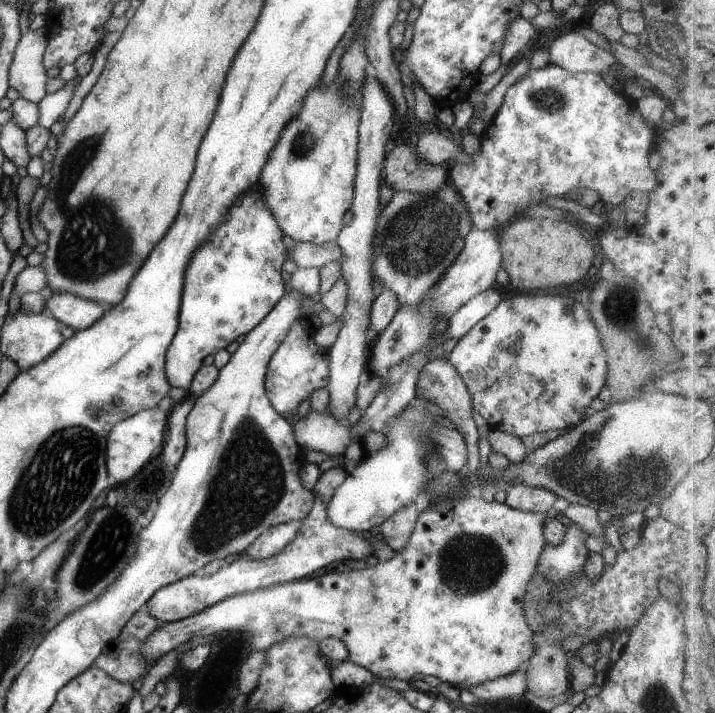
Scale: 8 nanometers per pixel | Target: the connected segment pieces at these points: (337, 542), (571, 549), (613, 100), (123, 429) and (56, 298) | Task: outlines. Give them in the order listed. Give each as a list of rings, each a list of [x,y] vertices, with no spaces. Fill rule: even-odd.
[[[312,492],[312,494],[314,496],[312,507],[306,517],[299,521],[298,533],[278,553],[264,559],[245,560],[245,558],[239,557],[225,568],[218,569],[214,574],[205,576],[201,572],[197,572],[162,586],[146,602],[147,612],[162,623],[178,621],[201,612],[204,608],[223,600],[225,597],[299,580],[333,561],[347,560],[348,558],[366,561],[366,558],[373,556],[373,548],[369,541],[362,537],[358,531],[334,527],[327,520],[326,505],[316,493]]]
[[[576,524],[565,528],[558,545],[544,544],[535,567],[535,571],[554,583],[572,581],[573,577],[583,573],[583,563],[589,554],[584,543],[588,535]]]
[[[546,63],[543,67],[538,69],[528,69],[517,82],[514,82],[505,91],[503,100],[498,106],[495,114],[492,116],[490,122],[485,126],[479,139],[479,151],[477,154],[471,156],[470,160],[473,166],[465,166],[461,164],[450,163],[447,166],[448,181],[451,183],[455,192],[461,197],[468,212],[470,213],[470,220],[472,226],[479,230],[489,230],[495,228],[507,220],[515,218],[520,209],[531,204],[540,204],[540,200],[547,197],[562,197],[567,198],[566,194],[573,188],[590,188],[599,194],[603,202],[609,204],[619,204],[629,192],[649,192],[655,186],[653,170],[647,165],[647,154],[651,148],[651,142],[656,133],[654,127],[649,126],[648,122],[643,118],[643,115],[638,111],[636,103],[625,93],[618,93],[613,91],[603,81],[599,73],[572,73],[562,69],[555,63]]]
[[[153,407],[140,410],[111,427],[106,442],[106,469],[107,474],[115,478],[117,486],[125,484],[135,472],[160,454],[166,432],[167,417],[167,411]]]
[[[43,290],[44,308],[51,311],[57,322],[74,331],[89,326],[103,312],[96,301],[71,293]]]

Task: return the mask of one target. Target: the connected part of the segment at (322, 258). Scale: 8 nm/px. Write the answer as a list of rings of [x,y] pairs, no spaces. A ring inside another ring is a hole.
[[[297,241],[291,248],[286,250],[286,258],[292,260],[297,268],[311,268],[311,266],[314,266],[320,269],[328,262],[340,262],[341,255],[340,248],[335,242],[315,246],[308,242]]]

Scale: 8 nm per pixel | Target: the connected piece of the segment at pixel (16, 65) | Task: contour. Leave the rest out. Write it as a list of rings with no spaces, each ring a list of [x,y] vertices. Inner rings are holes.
[[[19,15],[20,39],[16,44],[14,55],[8,70],[8,86],[15,88],[21,99],[38,103],[46,95],[46,68],[42,65],[42,54],[48,41],[48,30],[45,26],[37,30],[28,27],[26,17]]]

